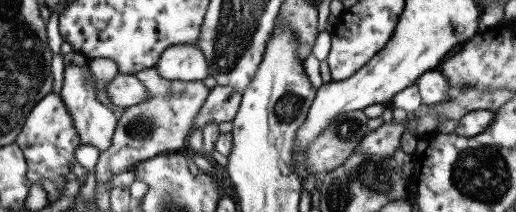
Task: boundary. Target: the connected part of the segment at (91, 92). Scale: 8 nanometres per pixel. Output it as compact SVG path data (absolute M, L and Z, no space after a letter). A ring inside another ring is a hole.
M69 65L63 67L63 81L59 97L69 112L73 127L77 132L80 145L93 145L99 151L105 151L111 143L117 116L95 98L95 86L91 82L91 71L84 67Z

